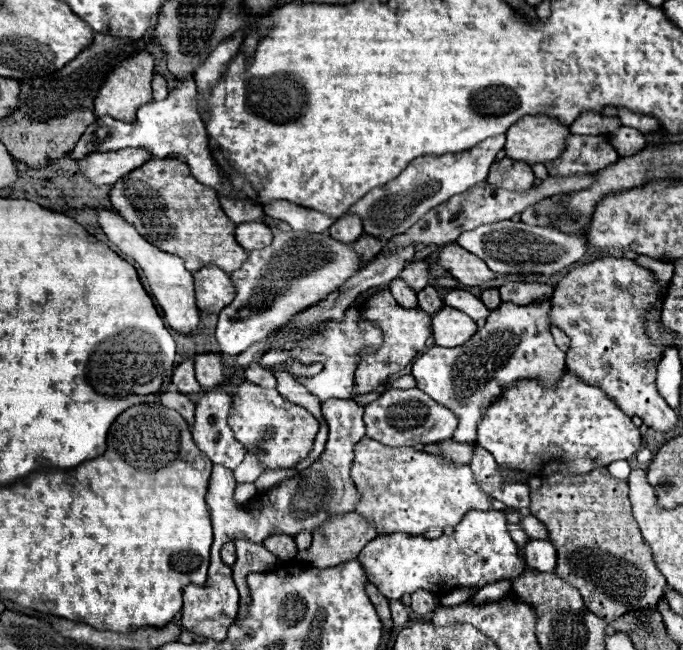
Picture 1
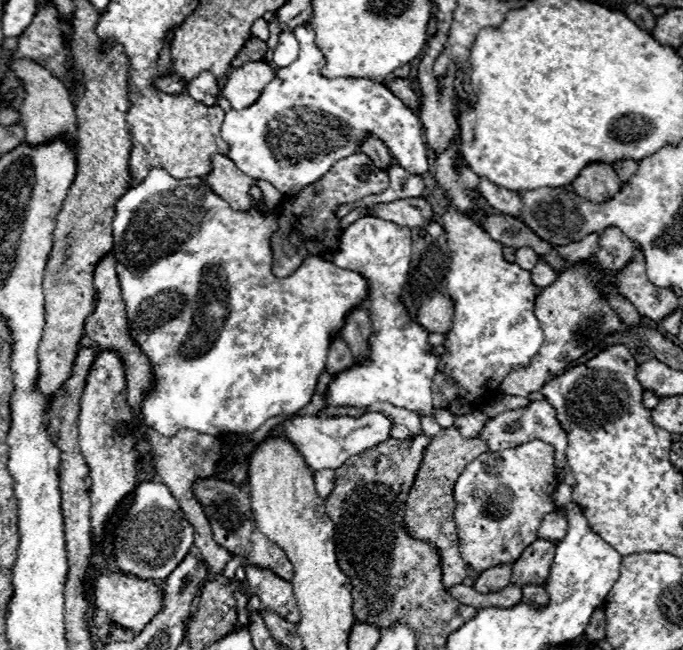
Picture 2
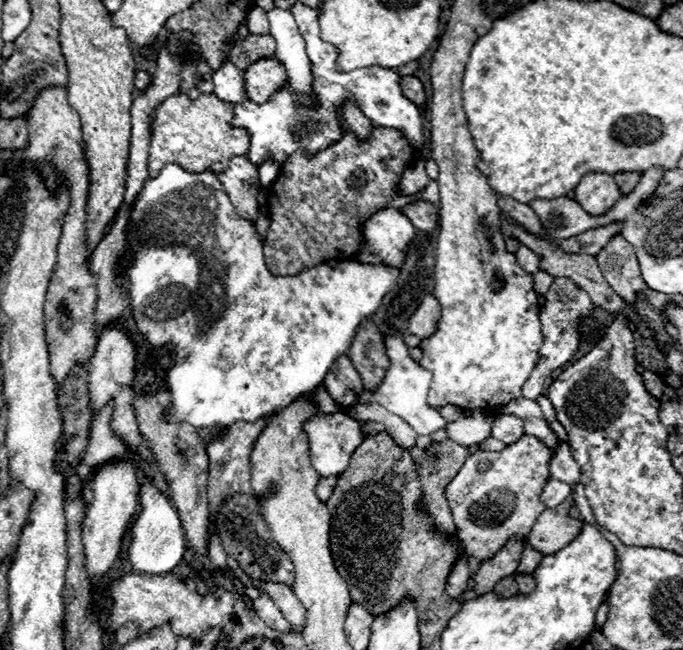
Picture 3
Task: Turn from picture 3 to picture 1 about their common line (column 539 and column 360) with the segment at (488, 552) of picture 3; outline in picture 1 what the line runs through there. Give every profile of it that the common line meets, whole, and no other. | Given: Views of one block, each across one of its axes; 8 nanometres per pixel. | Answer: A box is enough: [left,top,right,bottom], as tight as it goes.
[350,436,492,536]

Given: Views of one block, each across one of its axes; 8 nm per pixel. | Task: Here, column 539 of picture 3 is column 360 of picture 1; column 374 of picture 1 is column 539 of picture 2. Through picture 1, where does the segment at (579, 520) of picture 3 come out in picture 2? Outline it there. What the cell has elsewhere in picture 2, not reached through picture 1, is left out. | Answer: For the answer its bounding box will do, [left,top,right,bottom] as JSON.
[538,510,568,542]

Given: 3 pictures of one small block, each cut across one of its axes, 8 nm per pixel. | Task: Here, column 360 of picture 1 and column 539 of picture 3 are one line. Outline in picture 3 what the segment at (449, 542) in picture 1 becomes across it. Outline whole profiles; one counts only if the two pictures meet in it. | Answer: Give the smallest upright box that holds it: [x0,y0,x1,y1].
[516,544,544,574]

